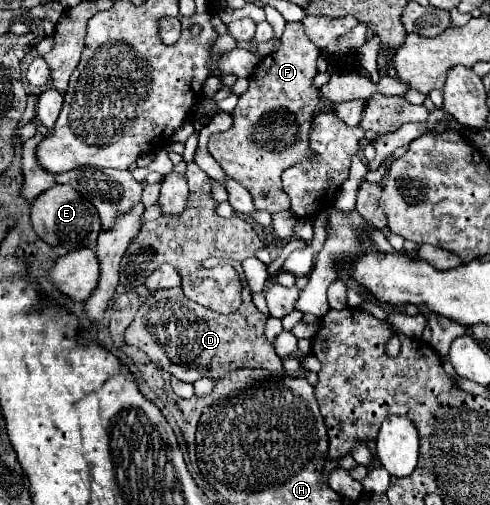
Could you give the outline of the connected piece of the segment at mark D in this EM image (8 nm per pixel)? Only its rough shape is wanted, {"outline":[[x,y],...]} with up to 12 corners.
{"outline":[[243,285],[231,315],[181,287],[151,293],[125,331],[179,381],[281,373]]}

